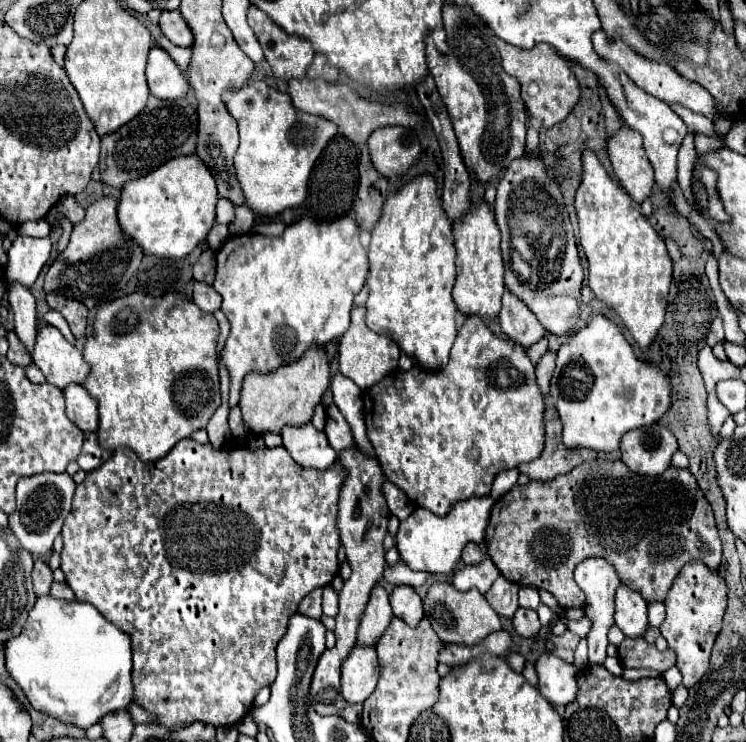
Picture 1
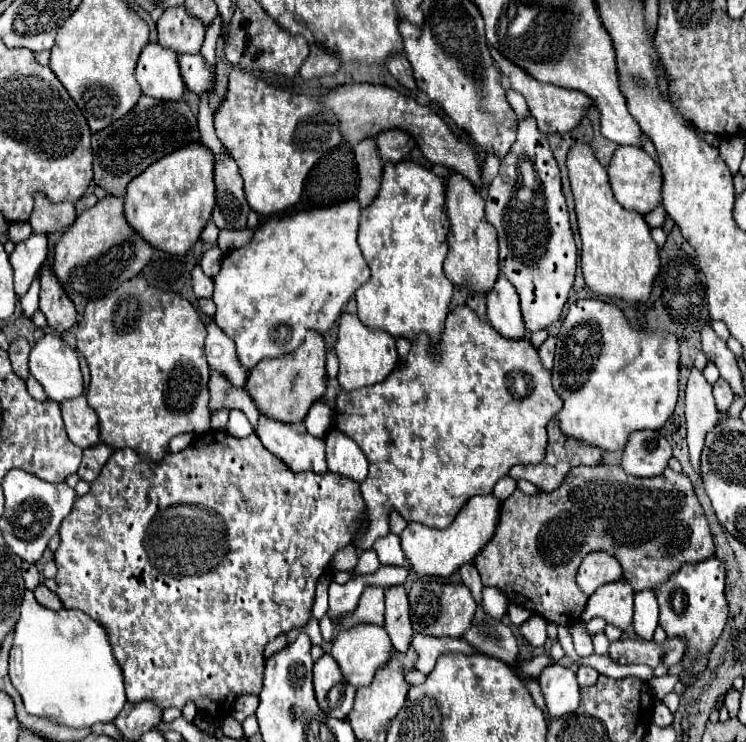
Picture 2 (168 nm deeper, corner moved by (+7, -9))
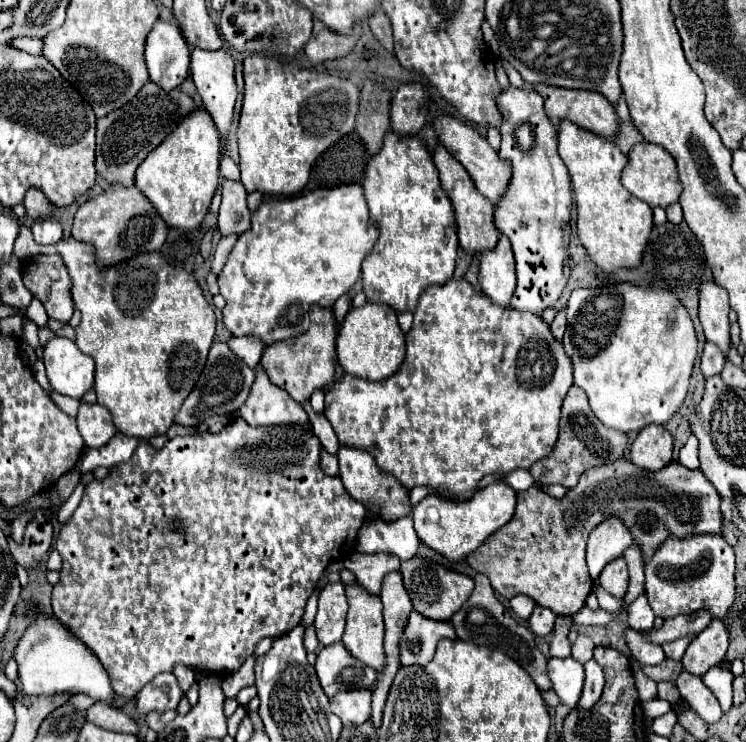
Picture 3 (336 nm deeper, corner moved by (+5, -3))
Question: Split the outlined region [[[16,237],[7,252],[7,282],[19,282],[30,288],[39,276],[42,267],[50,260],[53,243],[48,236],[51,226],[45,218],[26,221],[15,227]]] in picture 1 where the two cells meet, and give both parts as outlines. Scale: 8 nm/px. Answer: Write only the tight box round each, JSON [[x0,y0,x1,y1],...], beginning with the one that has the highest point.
[[15,218,51,238],[7,236,53,288]]

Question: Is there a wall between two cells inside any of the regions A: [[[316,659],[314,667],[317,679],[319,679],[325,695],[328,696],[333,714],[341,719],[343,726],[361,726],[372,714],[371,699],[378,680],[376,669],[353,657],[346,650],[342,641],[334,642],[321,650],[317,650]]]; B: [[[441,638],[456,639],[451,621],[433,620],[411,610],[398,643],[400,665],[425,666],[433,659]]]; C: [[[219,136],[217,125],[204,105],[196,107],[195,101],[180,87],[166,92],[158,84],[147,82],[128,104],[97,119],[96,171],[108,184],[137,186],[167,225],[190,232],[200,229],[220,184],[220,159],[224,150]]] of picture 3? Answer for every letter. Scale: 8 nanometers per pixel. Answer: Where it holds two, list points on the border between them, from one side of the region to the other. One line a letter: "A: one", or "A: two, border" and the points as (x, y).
A: two, border (373, 689), (339, 690), (328, 697)
B: one
C: two, border (195, 107), (142, 160), (135, 171), (135, 184)

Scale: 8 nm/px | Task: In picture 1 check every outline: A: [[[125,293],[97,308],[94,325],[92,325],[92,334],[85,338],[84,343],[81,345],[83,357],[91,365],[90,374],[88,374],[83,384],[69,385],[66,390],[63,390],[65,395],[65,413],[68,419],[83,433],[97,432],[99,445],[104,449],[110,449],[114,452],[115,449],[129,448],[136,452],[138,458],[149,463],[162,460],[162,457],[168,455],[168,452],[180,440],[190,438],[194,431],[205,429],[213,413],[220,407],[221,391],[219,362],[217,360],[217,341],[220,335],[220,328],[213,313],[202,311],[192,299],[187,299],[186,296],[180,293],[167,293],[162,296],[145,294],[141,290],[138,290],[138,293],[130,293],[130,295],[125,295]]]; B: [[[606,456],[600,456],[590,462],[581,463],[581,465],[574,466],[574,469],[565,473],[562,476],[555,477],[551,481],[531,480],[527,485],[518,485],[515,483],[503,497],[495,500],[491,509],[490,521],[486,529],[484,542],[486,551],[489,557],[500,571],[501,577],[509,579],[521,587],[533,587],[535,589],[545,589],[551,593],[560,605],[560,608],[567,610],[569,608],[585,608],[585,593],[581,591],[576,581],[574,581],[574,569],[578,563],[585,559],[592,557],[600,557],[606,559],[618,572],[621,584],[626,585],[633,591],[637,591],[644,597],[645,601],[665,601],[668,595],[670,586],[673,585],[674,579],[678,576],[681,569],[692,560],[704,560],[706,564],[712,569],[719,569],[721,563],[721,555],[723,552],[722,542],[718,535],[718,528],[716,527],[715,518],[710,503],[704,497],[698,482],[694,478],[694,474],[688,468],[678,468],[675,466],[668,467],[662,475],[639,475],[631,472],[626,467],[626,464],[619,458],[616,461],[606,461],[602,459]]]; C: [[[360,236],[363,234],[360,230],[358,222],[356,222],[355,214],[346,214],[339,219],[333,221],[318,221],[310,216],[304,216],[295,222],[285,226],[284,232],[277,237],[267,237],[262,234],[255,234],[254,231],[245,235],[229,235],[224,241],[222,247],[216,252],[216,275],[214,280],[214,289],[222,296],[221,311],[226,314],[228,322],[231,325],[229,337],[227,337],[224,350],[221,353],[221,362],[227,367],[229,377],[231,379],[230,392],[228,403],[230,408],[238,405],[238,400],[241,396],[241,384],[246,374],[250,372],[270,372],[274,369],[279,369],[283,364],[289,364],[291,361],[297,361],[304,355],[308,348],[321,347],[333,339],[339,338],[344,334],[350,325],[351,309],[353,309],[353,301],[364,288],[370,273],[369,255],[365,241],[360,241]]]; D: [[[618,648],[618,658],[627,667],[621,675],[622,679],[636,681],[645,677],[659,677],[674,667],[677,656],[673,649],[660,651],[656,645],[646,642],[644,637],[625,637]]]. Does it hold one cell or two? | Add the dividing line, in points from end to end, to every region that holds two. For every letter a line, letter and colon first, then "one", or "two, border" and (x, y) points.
A: two, border (83, 384), (98, 405), (97, 431)
B: one
C: one
D: two, border (627, 667), (654, 668), (663, 673)

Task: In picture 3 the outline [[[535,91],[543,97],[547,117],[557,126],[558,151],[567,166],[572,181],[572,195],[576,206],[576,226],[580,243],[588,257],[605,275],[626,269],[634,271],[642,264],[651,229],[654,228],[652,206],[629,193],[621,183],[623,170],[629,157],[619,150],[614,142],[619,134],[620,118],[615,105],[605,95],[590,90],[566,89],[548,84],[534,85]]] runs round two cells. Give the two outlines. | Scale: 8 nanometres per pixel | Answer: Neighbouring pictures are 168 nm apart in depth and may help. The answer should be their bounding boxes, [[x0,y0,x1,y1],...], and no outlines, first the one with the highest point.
[[534,84,622,140],[557,120,654,275]]

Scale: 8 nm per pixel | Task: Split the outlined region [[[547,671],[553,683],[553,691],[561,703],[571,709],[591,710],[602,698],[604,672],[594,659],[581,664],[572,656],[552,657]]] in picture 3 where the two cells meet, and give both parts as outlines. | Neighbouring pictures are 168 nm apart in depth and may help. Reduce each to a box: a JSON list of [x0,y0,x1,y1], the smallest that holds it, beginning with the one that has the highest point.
[[547,657,584,709],[577,659,606,710]]

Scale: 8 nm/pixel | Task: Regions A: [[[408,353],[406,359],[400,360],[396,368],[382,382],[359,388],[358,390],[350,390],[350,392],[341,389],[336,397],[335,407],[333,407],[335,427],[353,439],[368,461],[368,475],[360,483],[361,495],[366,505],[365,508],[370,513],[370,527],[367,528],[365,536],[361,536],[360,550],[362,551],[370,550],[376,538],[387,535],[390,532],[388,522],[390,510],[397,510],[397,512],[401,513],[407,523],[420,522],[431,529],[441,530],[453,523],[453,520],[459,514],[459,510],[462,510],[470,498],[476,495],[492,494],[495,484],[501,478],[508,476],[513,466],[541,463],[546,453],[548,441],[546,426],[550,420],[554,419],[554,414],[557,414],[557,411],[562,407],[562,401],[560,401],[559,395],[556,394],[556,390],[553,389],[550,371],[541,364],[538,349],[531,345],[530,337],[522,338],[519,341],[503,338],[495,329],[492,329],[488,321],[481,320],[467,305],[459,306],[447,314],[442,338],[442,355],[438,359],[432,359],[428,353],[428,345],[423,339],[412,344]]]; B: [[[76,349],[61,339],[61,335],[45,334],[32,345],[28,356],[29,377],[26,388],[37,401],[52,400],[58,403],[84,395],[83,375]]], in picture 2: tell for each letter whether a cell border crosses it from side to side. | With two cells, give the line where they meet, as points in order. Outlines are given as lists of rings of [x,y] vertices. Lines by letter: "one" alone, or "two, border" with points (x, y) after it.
A: one
B: two, border (29, 375), (42, 387), (44, 394), (48, 398)

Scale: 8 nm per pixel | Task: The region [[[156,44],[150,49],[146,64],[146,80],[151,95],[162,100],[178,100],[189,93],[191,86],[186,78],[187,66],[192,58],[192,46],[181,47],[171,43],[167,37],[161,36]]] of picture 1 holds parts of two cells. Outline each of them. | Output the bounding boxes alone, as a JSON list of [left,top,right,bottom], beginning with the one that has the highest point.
[[157,36,192,72],[145,43,191,100]]

